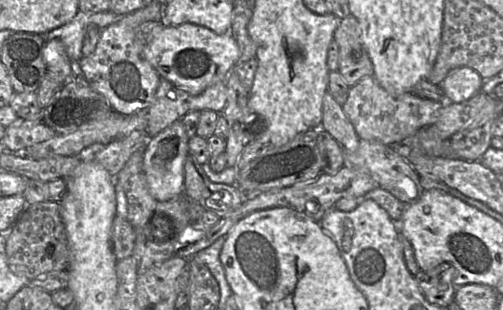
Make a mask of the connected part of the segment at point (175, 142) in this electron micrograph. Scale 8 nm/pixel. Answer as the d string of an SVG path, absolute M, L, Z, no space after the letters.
M181 119L174 121L149 139L143 153L143 170L150 195L159 202L169 201L184 191L184 163L188 155L188 140Z

